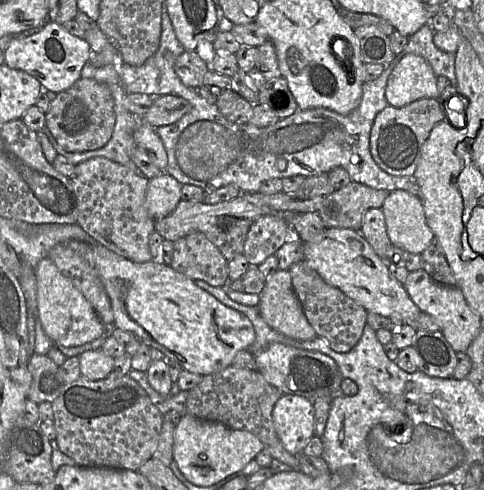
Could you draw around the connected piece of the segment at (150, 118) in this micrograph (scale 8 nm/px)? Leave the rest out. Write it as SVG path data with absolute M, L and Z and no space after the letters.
M162 95L155 98L152 106L142 117L137 118L140 118L141 122L157 128L175 123L190 109L189 102L184 98L175 95Z

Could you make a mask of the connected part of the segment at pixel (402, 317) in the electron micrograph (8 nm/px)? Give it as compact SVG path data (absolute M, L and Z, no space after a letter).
M329 227L319 242L304 243L305 262L331 286L365 308L383 316L398 318L403 324L414 326L420 309L409 297L404 284L389 274L387 263L381 259L360 231L349 228Z

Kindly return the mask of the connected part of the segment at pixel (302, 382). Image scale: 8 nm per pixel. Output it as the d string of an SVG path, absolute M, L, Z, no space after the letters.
M271 343L260 352L254 353L256 371L283 394L295 394L309 399L335 399L341 394L343 376L336 362L329 356L311 350L302 350L282 343Z

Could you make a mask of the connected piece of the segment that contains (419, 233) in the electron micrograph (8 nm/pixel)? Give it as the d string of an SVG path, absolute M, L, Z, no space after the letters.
M406 190L391 191L384 200L381 210L387 234L394 247L420 255L430 245L434 234L426 222L423 204L418 196Z

